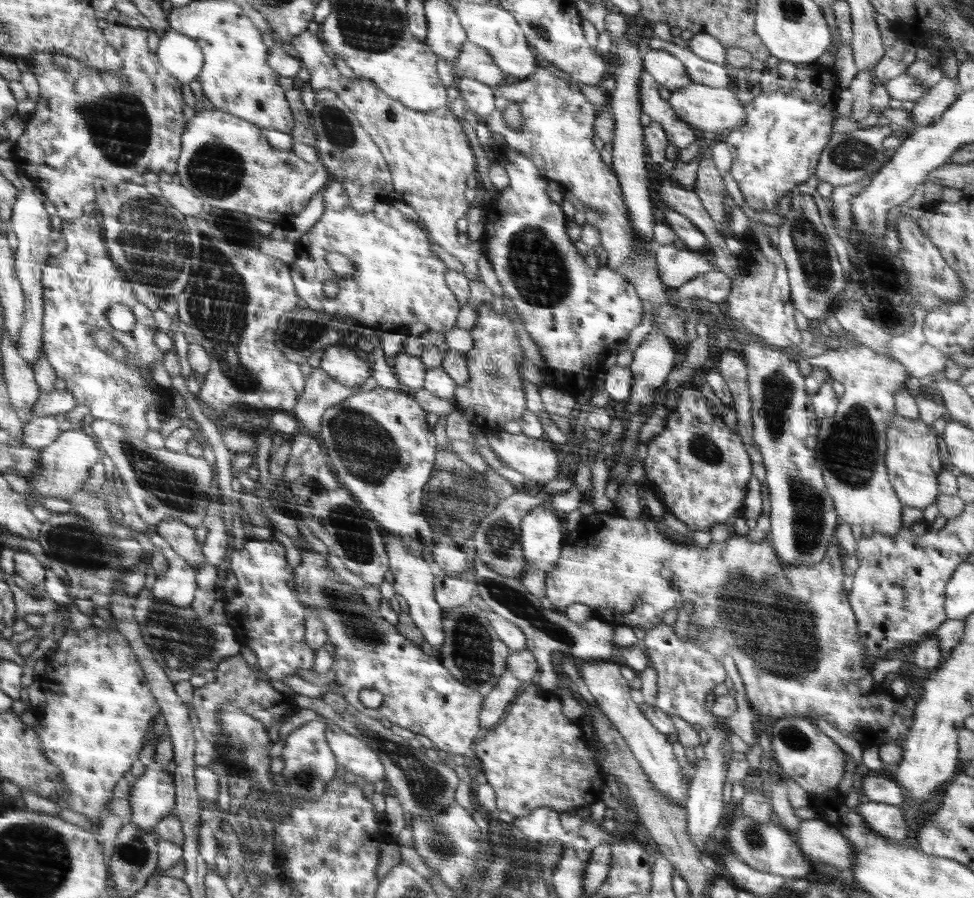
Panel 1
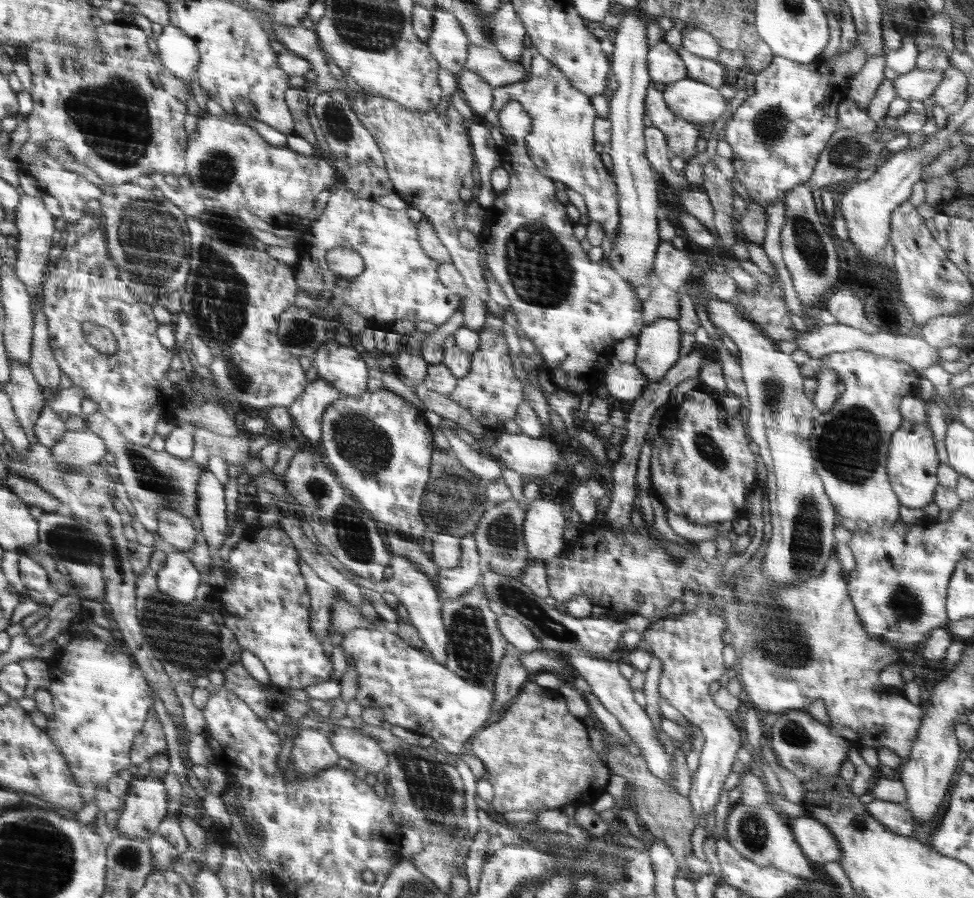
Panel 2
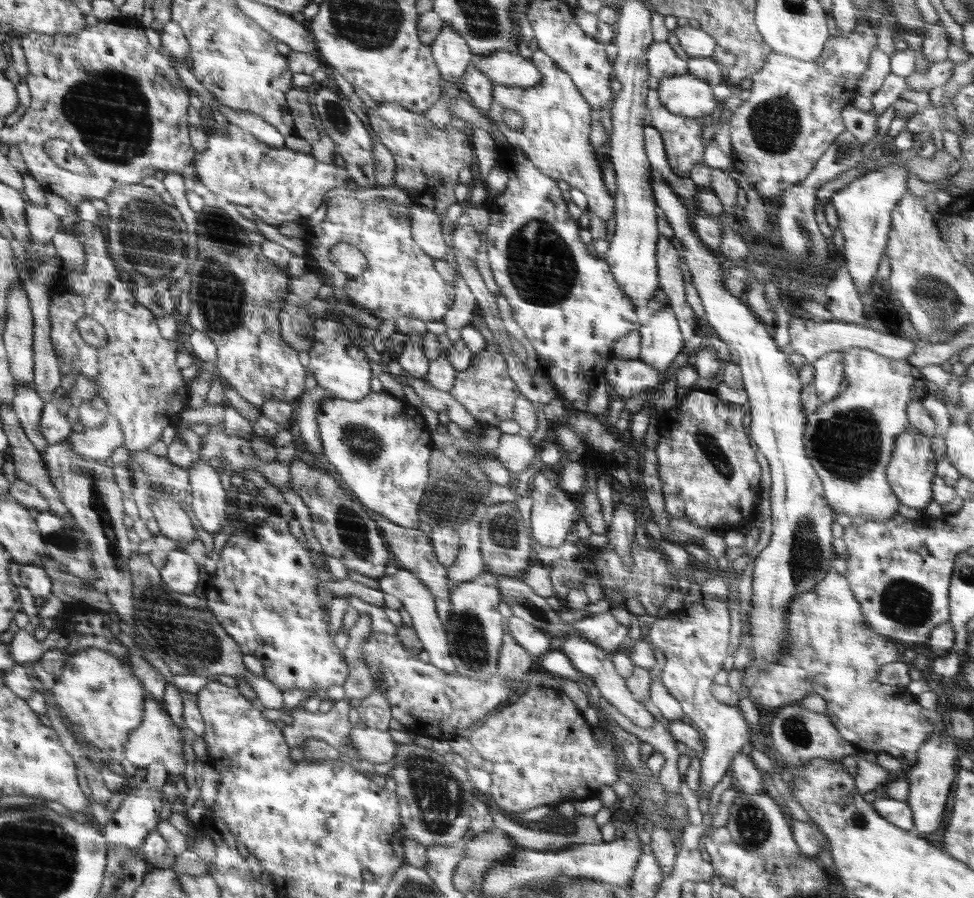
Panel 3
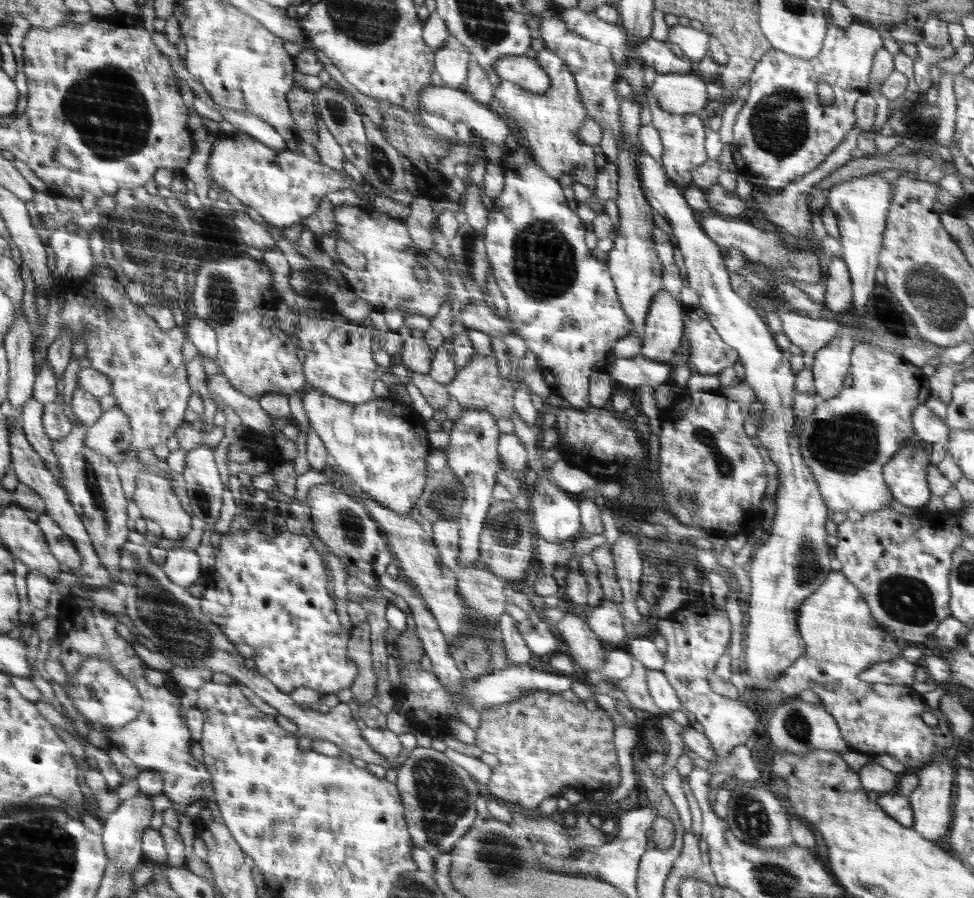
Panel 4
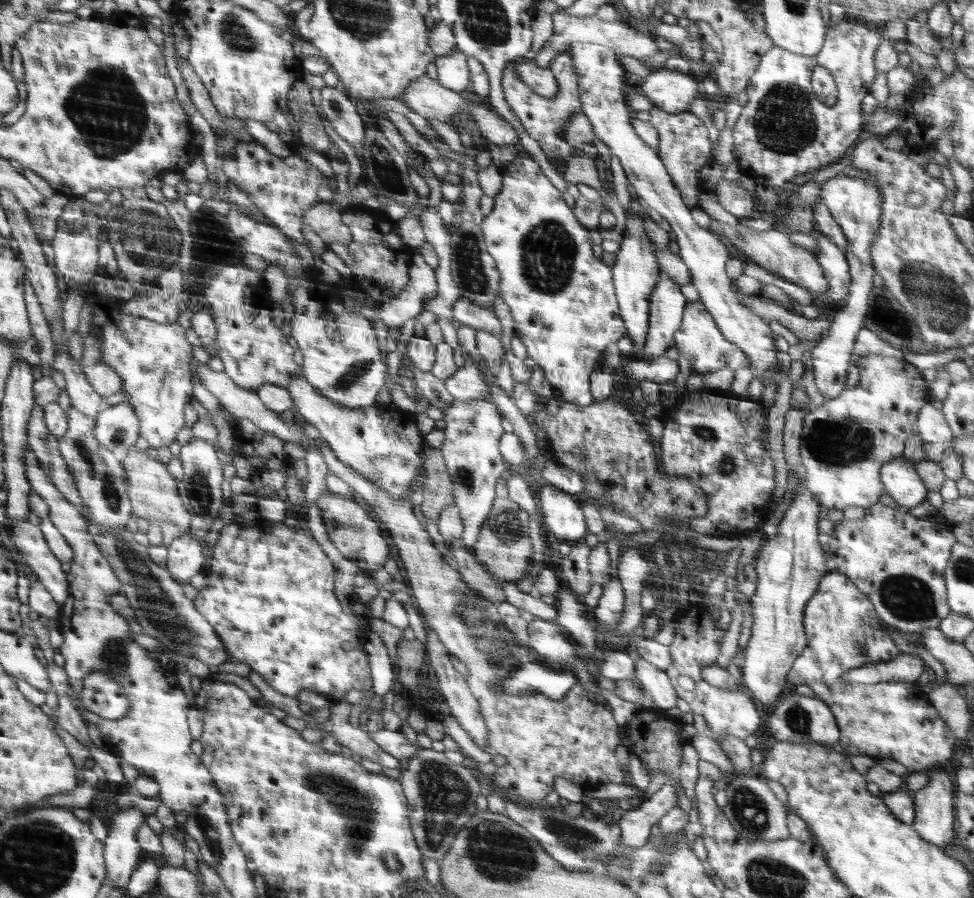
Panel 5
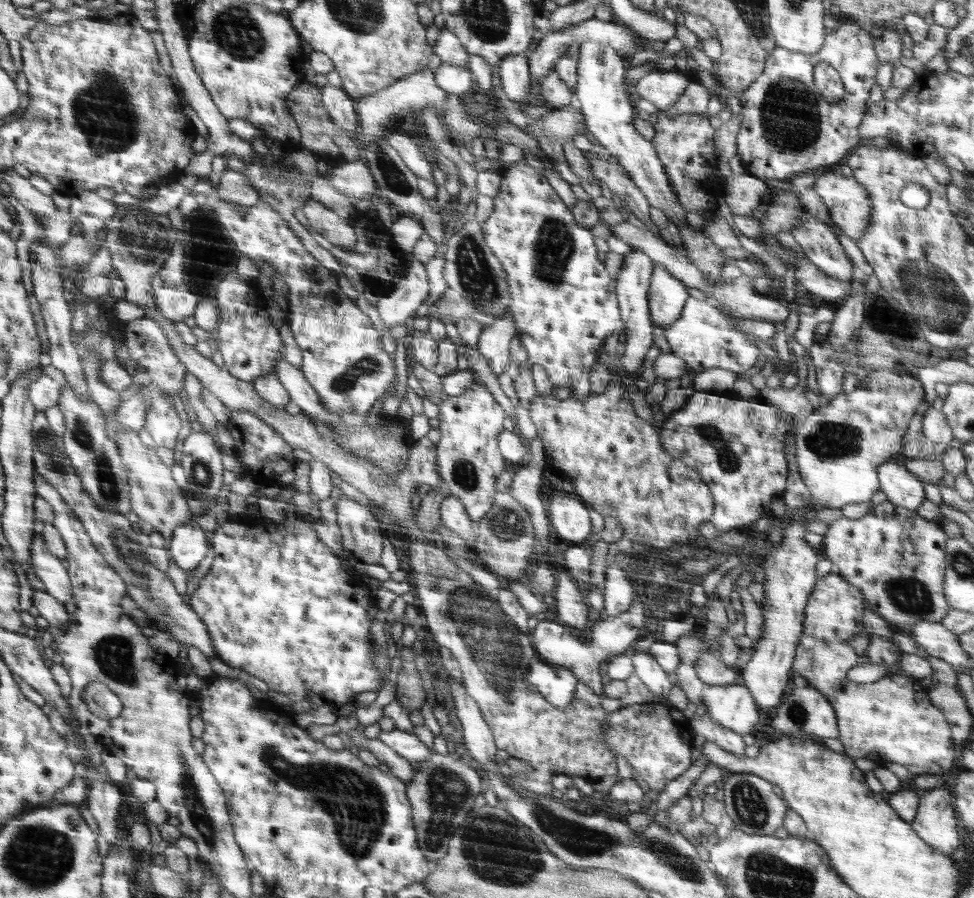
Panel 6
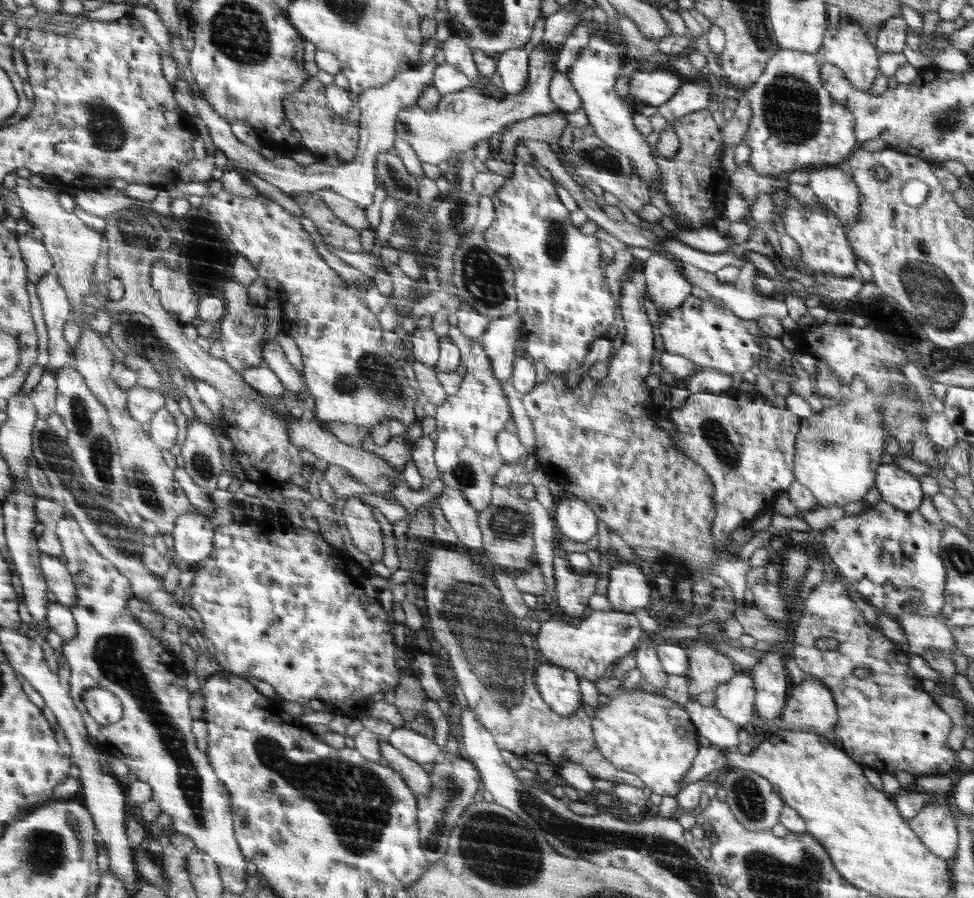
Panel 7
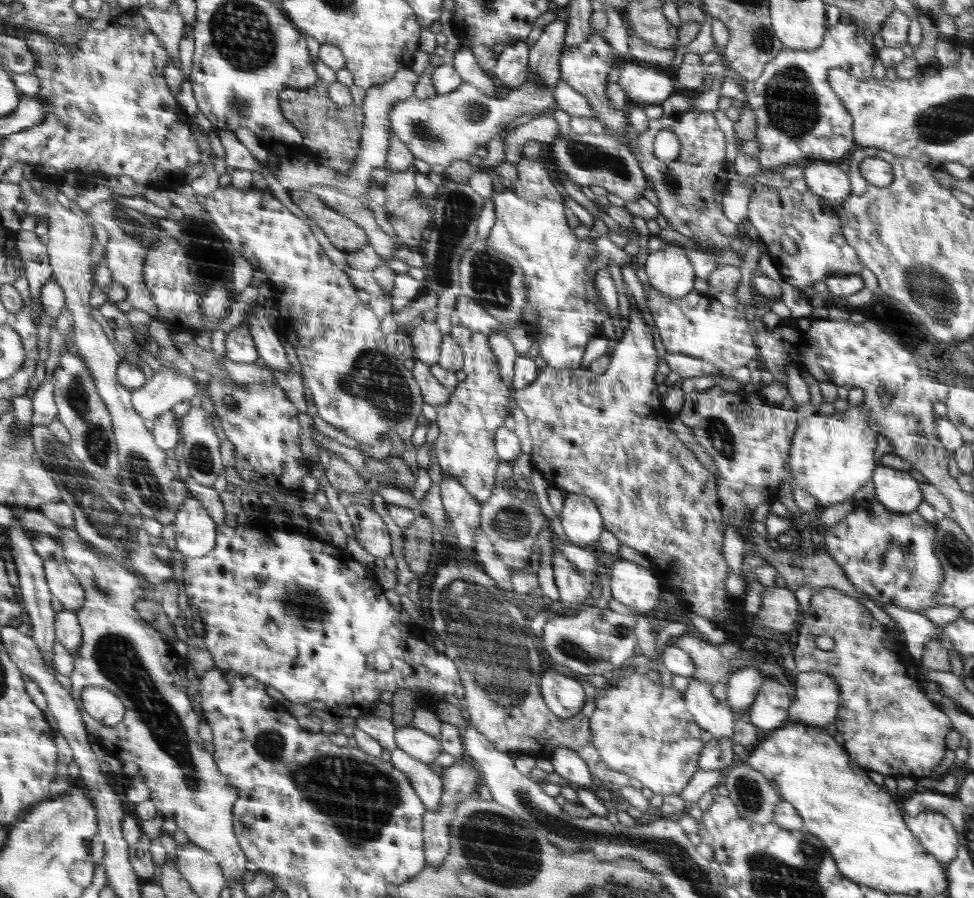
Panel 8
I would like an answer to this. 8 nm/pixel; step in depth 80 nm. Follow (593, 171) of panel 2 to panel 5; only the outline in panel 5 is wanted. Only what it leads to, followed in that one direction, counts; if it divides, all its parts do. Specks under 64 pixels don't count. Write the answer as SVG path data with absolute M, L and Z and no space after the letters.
M558 54L549 64L549 69L553 72L558 83L557 93L553 98L540 96L533 88L520 80L520 76L516 74L515 64L507 67L505 77L501 79L503 95L505 101L510 105L514 114L520 119L523 129L536 141L539 142L542 152L548 159L548 162L555 168L559 162L564 165L567 158L575 152L582 151L582 148L572 146L561 133L561 126L567 124L567 120L571 116L576 116L581 112L581 104L579 99L579 88L577 85L578 75L573 67L573 59L570 54Z

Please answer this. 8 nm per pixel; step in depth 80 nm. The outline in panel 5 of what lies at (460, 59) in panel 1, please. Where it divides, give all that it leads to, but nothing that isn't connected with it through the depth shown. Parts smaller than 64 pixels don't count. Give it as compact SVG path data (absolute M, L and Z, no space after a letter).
M519 58L507 64L512 67L515 64L515 71L520 80L533 88L540 96L550 97L557 93L558 83L553 72L549 68L540 68L532 59Z

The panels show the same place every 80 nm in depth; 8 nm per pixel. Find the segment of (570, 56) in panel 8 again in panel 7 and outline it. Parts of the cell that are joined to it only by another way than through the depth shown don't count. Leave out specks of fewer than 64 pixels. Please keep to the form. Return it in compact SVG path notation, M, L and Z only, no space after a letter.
M591 37L566 76L580 95L581 107L584 108L593 134L616 152L625 154L631 160L640 180L647 184L652 194L660 193L660 171L652 156L650 145L633 123L633 112L630 106L615 89L616 80L621 78L620 56L624 53L625 47L601 37Z

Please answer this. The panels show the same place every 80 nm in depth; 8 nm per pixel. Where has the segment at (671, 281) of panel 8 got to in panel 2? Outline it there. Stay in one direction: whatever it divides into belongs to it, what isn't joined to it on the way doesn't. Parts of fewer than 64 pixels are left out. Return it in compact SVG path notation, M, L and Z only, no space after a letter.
M660 318L646 324L637 336L638 348L635 362L647 384L662 381L662 378L680 359L680 337L682 330L677 319Z

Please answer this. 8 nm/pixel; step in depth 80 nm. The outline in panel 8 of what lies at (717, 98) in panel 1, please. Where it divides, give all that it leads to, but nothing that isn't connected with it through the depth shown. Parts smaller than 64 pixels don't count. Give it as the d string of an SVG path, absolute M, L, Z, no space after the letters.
M624 63L618 78L627 98L639 103L660 105L674 92L674 78L660 69Z

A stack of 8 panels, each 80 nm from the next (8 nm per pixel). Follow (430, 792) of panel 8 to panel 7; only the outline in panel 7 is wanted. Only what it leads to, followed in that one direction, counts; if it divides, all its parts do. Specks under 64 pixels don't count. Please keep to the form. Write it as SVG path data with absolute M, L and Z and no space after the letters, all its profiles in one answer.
M379 740L379 744L380 755L388 762L388 767L400 774L412 792L427 795L432 788L432 781L430 781L430 775L421 768L421 764L406 757L400 750L384 742L384 740Z

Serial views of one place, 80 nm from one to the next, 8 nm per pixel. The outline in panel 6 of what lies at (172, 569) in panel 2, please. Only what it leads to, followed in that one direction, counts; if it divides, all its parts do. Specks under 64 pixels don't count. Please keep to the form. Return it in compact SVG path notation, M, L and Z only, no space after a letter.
M191 518L175 528L172 539L168 540L168 548L174 564L182 568L185 573L198 568L200 560L208 552L206 532L194 522L194 519Z

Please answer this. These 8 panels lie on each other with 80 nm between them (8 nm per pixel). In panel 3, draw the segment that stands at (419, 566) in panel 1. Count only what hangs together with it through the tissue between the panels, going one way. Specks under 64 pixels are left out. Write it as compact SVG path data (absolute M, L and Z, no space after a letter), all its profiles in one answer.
M398 567L397 572L392 576L384 576L379 579L380 591L392 594L400 599L404 610L408 611L412 618L412 628L417 632L418 638L423 644L423 650L428 652L430 663L436 665L447 673L456 673L455 664L450 656L450 647L446 636L444 624L437 612L436 600L431 590L408 569Z

